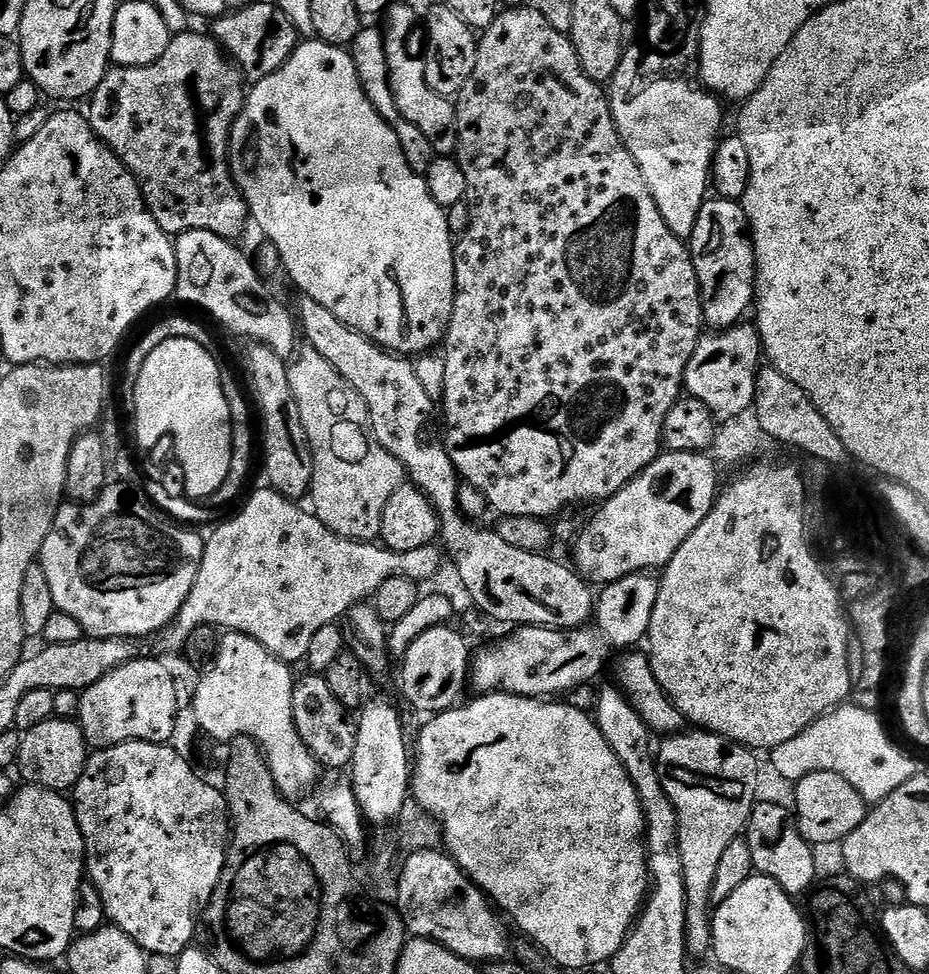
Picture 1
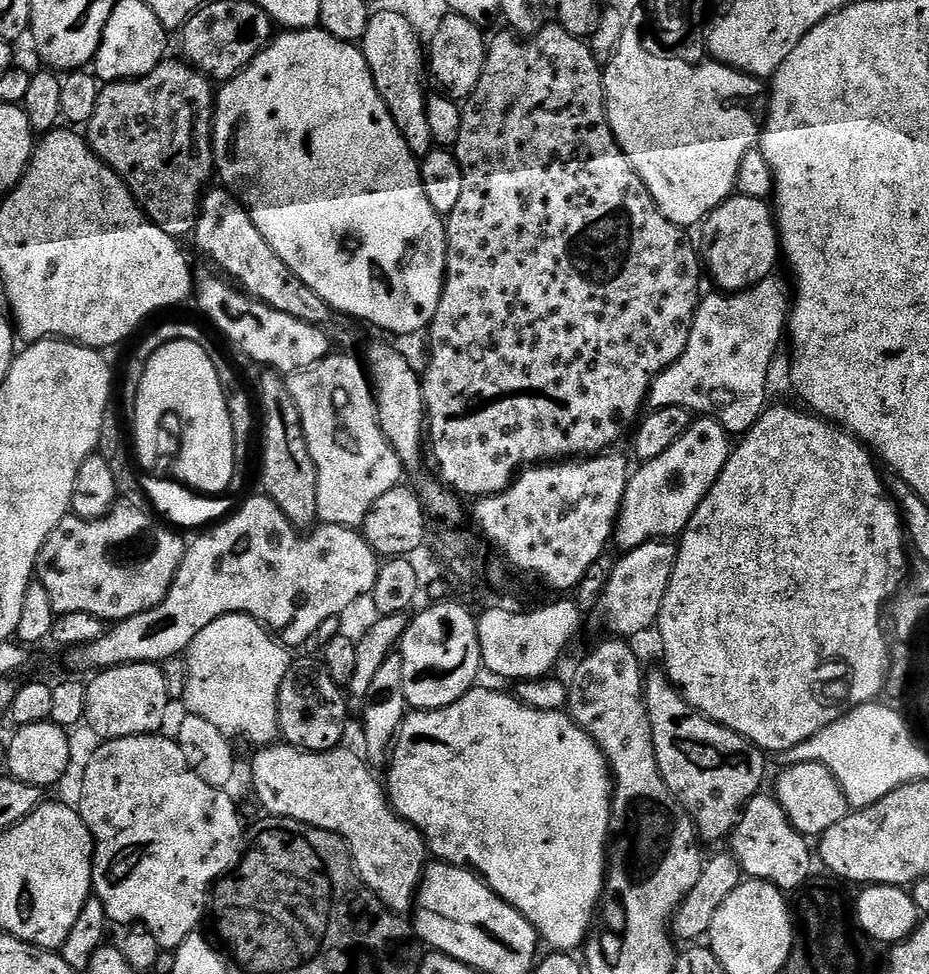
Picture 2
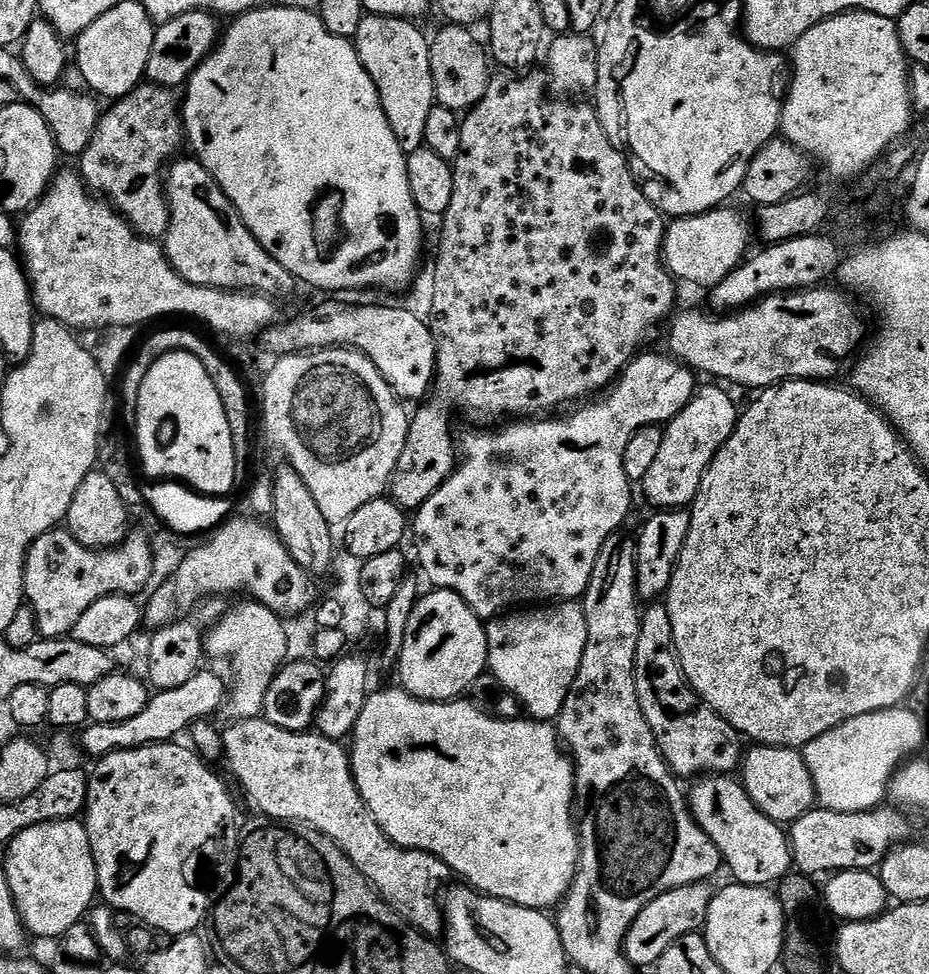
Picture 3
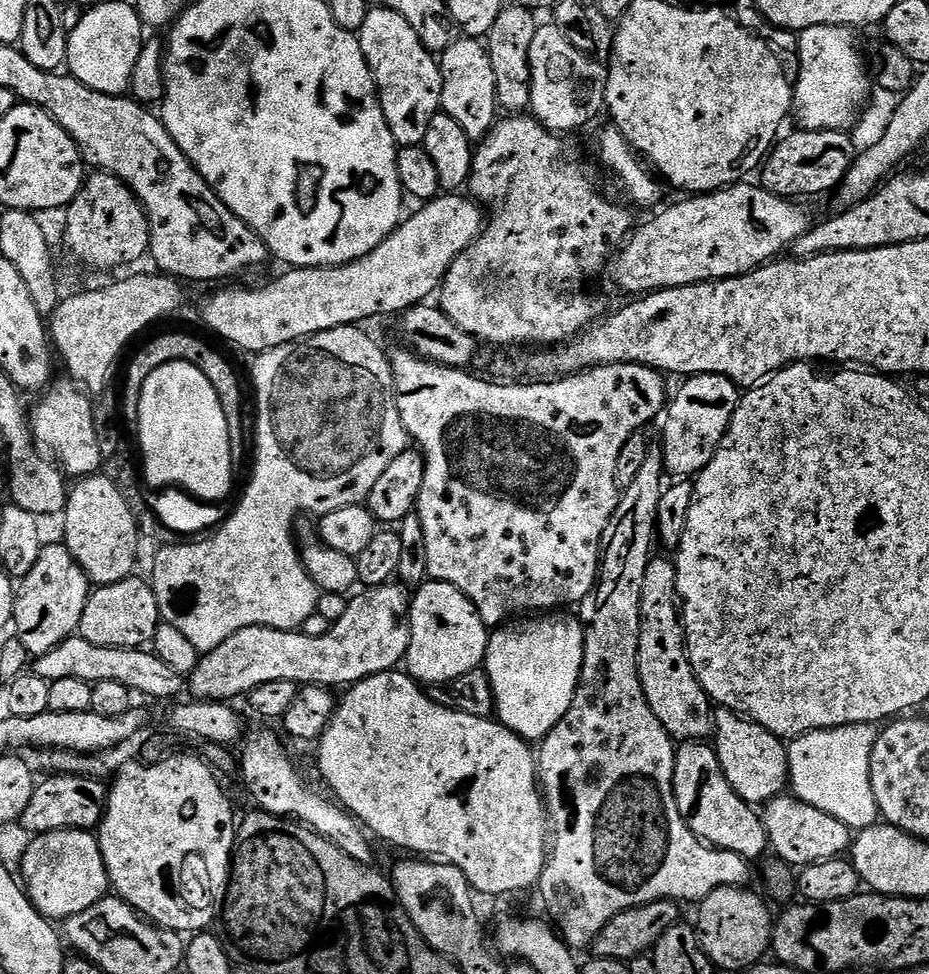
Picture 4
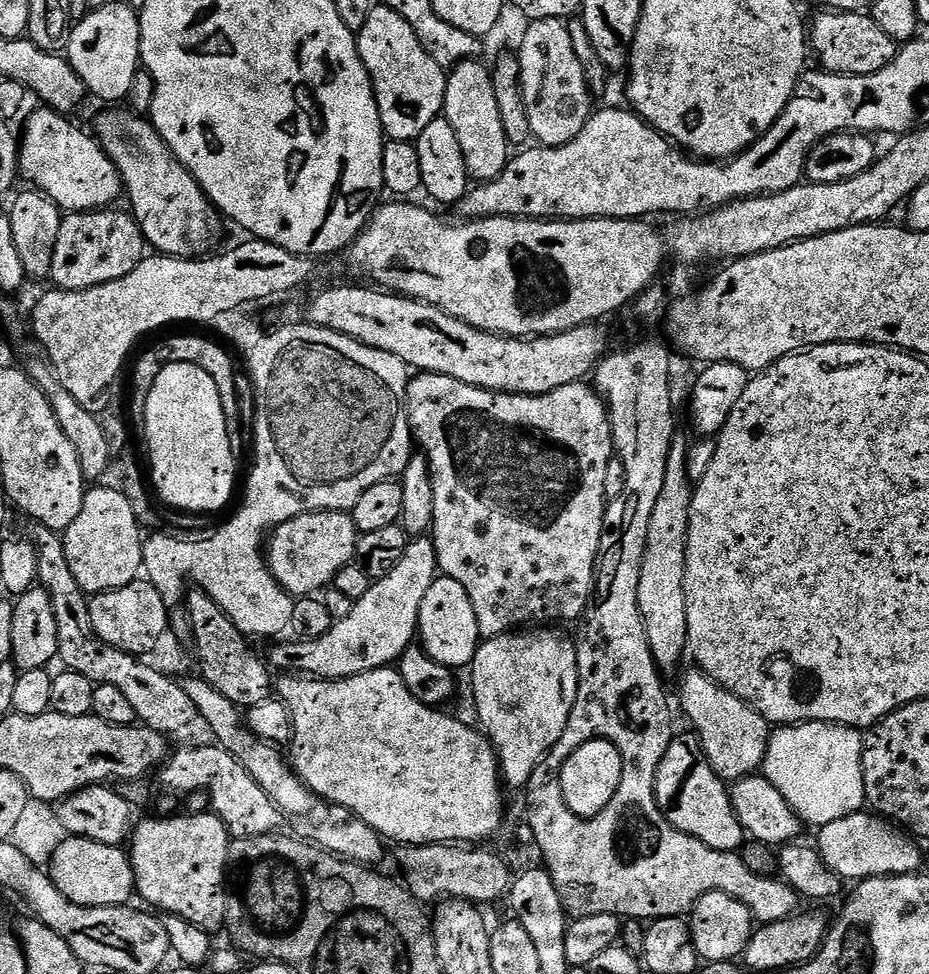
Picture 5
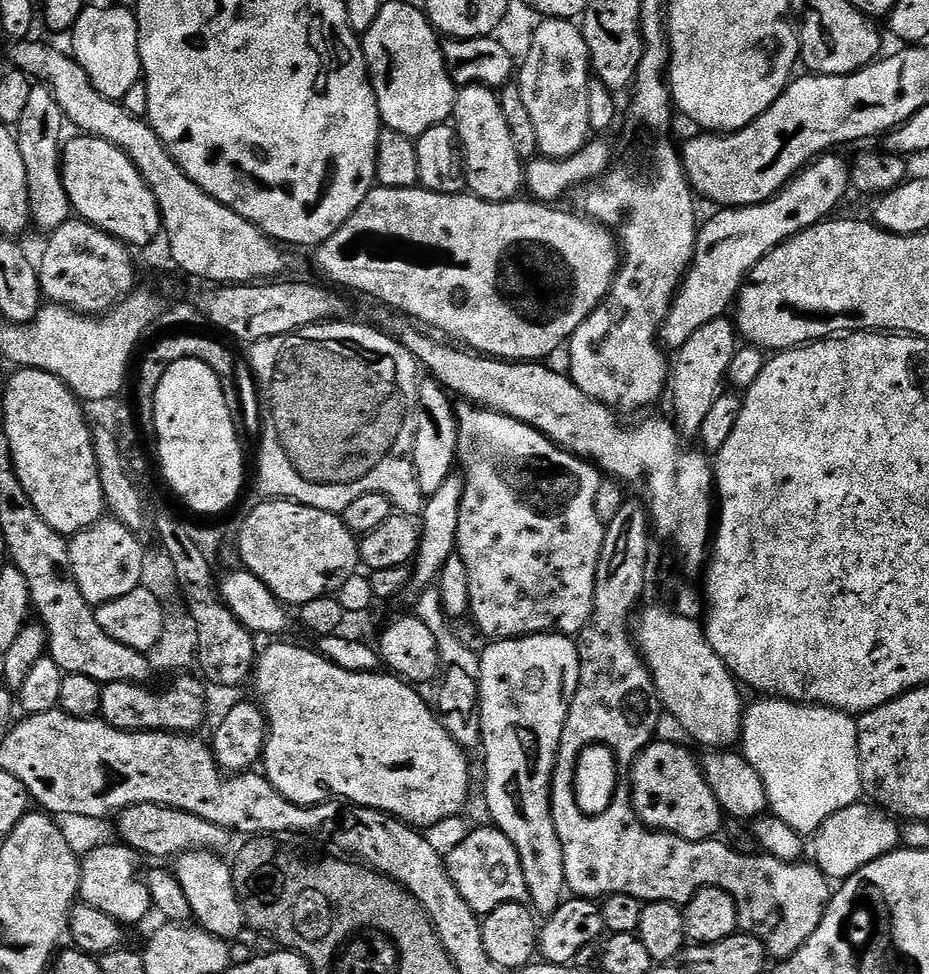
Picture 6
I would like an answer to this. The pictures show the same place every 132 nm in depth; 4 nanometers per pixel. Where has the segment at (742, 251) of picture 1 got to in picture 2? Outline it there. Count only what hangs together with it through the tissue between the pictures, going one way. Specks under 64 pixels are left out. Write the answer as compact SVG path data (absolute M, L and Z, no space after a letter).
M734 194L724 200L704 221L698 254L705 268L723 293L741 292L773 275L780 260L779 232L769 203L765 200Z

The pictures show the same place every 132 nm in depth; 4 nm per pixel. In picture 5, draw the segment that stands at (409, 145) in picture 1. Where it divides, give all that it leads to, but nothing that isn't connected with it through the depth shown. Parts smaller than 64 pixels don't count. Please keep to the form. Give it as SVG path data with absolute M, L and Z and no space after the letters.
M378 6L372 11L370 19L366 21L366 26L362 26L362 30L356 36L356 45L372 79L372 89L376 91L376 101L385 137L388 140L414 142L420 137L422 130L426 130L426 126L430 126L430 122L437 120L444 111L444 99L448 85L445 69L440 68L438 62L434 62L434 58L430 58L430 54L424 49L422 42L418 42L418 34L414 34L410 22L406 22L406 18L402 18L402 14L389 8Z

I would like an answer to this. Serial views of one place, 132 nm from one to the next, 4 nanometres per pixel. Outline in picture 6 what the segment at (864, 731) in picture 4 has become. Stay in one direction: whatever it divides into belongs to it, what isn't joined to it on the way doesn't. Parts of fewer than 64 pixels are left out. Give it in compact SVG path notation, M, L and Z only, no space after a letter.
M775 698L757 699L757 704L749 703L744 710L744 727L740 730L742 755L758 770L762 778L762 786L766 790L766 798L771 815L782 818L786 826L790 826L795 832L801 834L814 834L830 818L830 814L838 814L838 810L846 810L846 806L857 803L861 799L862 789L860 786L860 759L858 758L858 730L856 720L847 712L839 712L836 708L822 708L815 704L796 704L793 700L777 700Z

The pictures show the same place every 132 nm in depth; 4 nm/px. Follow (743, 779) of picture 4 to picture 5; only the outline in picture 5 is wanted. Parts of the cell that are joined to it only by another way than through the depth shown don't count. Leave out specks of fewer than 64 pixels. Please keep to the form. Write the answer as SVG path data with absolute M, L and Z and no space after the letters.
M699 670L685 674L684 681L680 684L680 704L684 707L689 722L692 723L691 731L700 737L709 766L720 775L721 780L735 782L743 776L759 773L763 769L768 750L770 725L762 718L762 714L758 714L758 710L754 710L742 698L730 694L730 690L726 690Z

